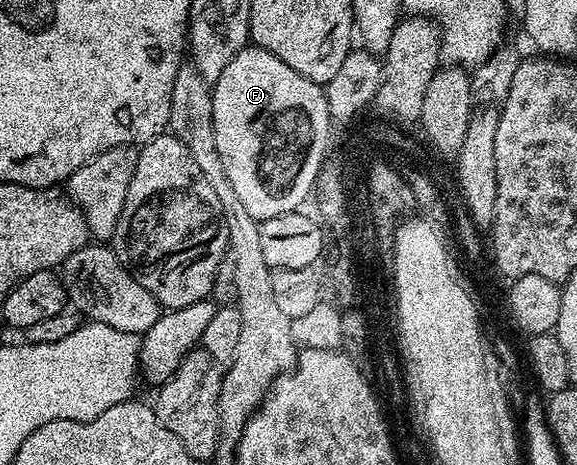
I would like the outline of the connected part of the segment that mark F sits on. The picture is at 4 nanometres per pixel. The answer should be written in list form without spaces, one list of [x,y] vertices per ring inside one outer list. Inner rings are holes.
[[[252,43],[241,49],[231,63],[227,63],[223,75],[212,82],[211,88],[215,147],[219,151],[219,159],[223,159],[227,179],[231,179],[231,187],[235,187],[244,209],[258,223],[275,215],[300,210],[317,177],[322,176],[317,157],[321,157],[325,141],[325,119],[329,106],[324,88],[318,82],[299,75],[299,71],[287,67],[287,63],[271,55],[271,51]]]

